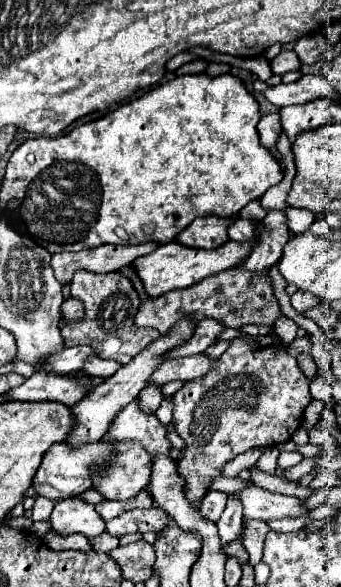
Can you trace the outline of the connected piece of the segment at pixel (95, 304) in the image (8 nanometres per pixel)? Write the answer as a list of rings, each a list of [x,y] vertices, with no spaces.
[[[75,271],[71,287],[73,287],[73,297],[79,297],[85,305],[85,319],[81,323],[71,323],[61,329],[65,347],[91,345],[95,347],[101,359],[111,359],[125,365],[147,343],[159,337],[159,331],[151,327],[135,327],[135,313],[141,301],[131,279],[125,277],[123,273],[113,271],[107,275],[95,275],[89,271]]]

